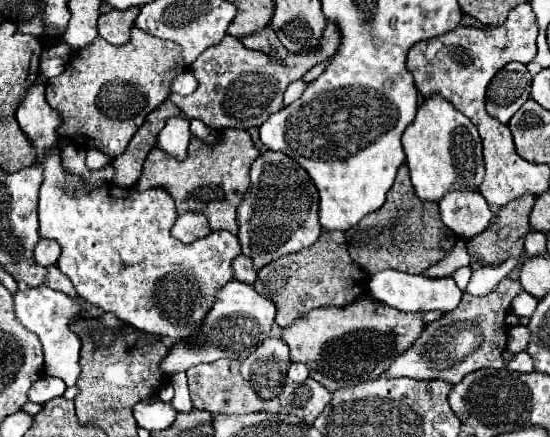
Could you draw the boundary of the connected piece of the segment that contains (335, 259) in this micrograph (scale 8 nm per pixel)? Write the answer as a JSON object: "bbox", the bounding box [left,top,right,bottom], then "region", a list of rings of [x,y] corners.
{"bbox":[253,232,369,326],"region":[[[323,232],[317,242],[305,250],[287,254],[271,264],[267,264],[257,274],[257,282],[253,288],[269,298],[277,306],[277,326],[289,326],[303,312],[323,306],[339,306],[345,308],[359,296],[365,296],[369,284],[369,274],[351,260],[345,234],[343,232]]]}

